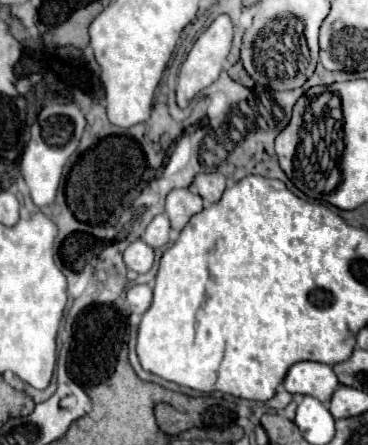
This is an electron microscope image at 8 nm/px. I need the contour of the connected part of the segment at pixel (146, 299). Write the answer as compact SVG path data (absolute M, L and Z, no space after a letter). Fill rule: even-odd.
M136 284L126 292L126 300L128 300L132 312L144 314L152 302L152 288L146 284Z

